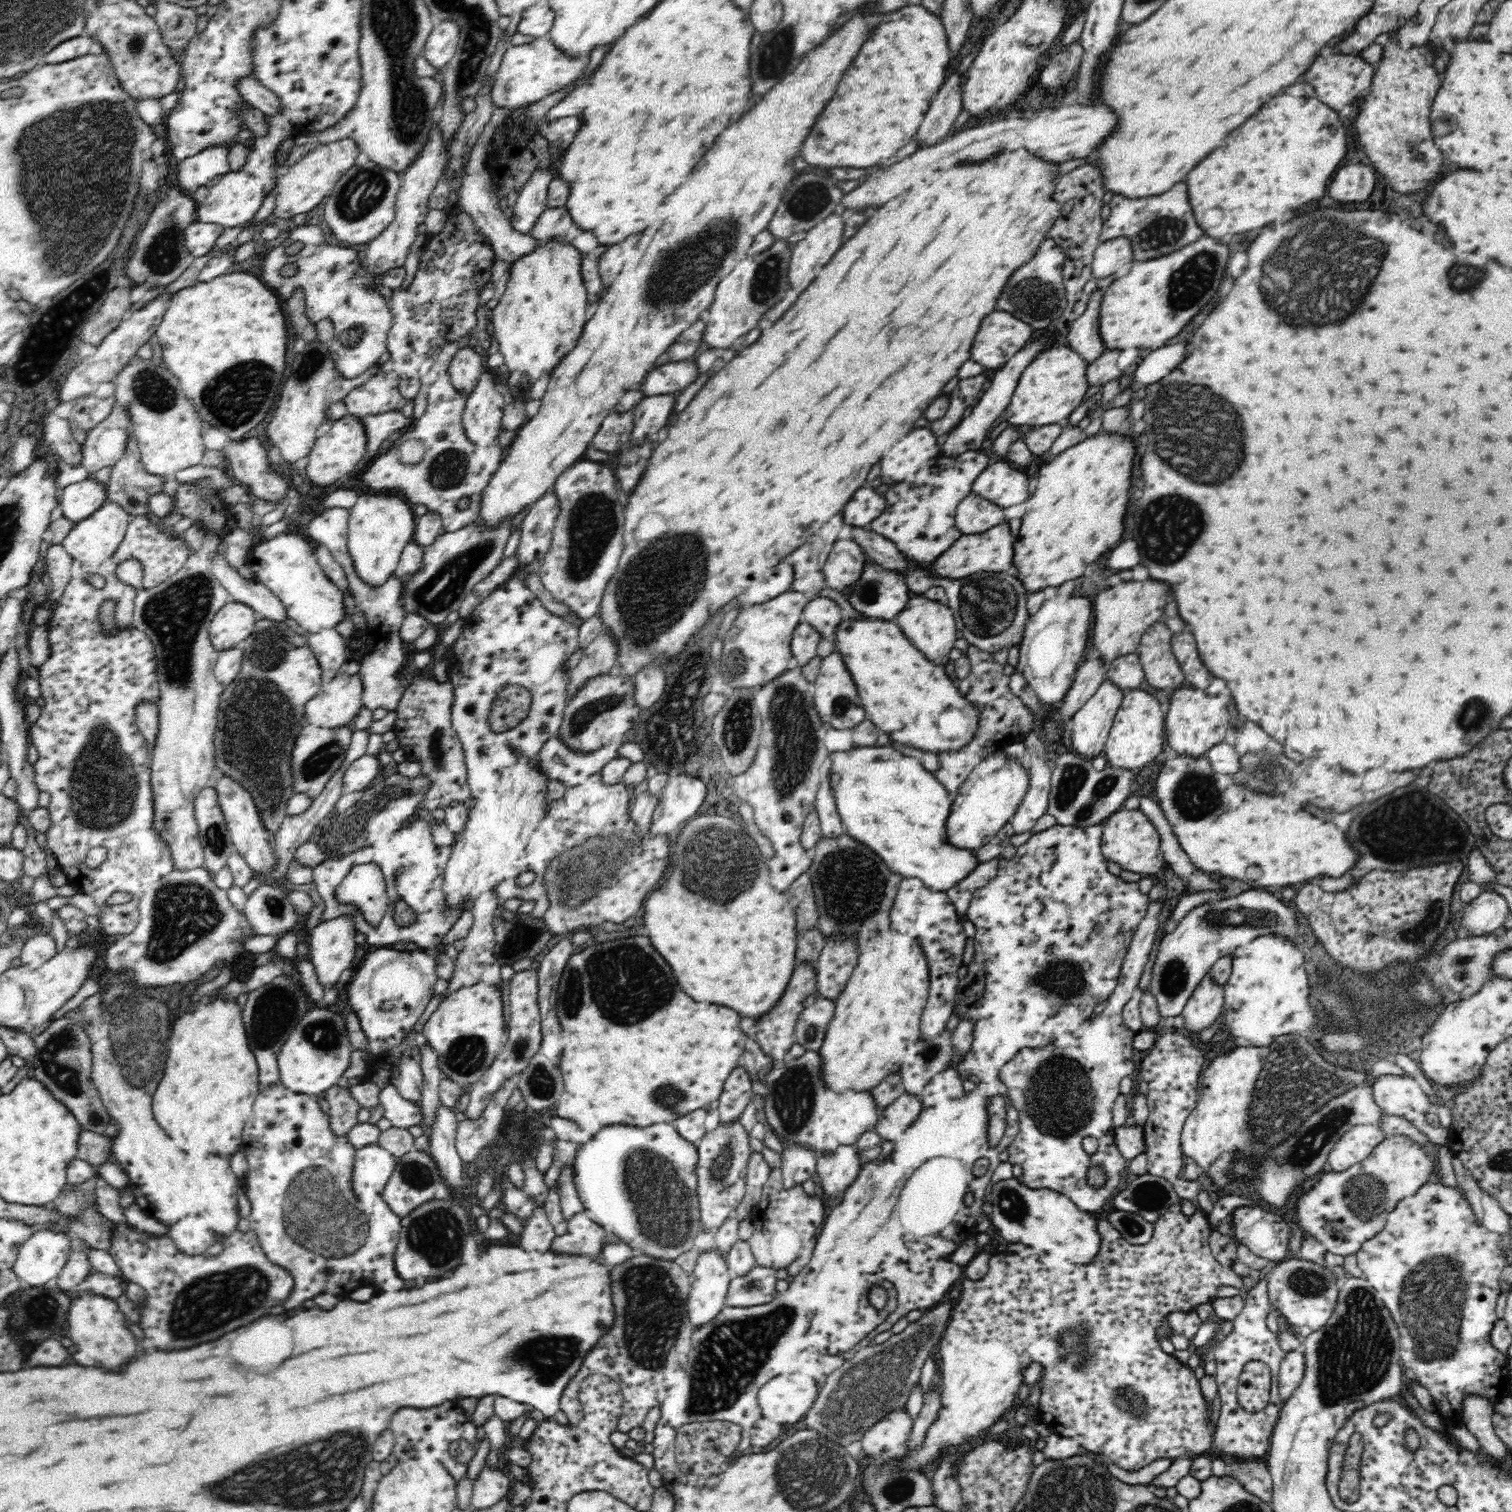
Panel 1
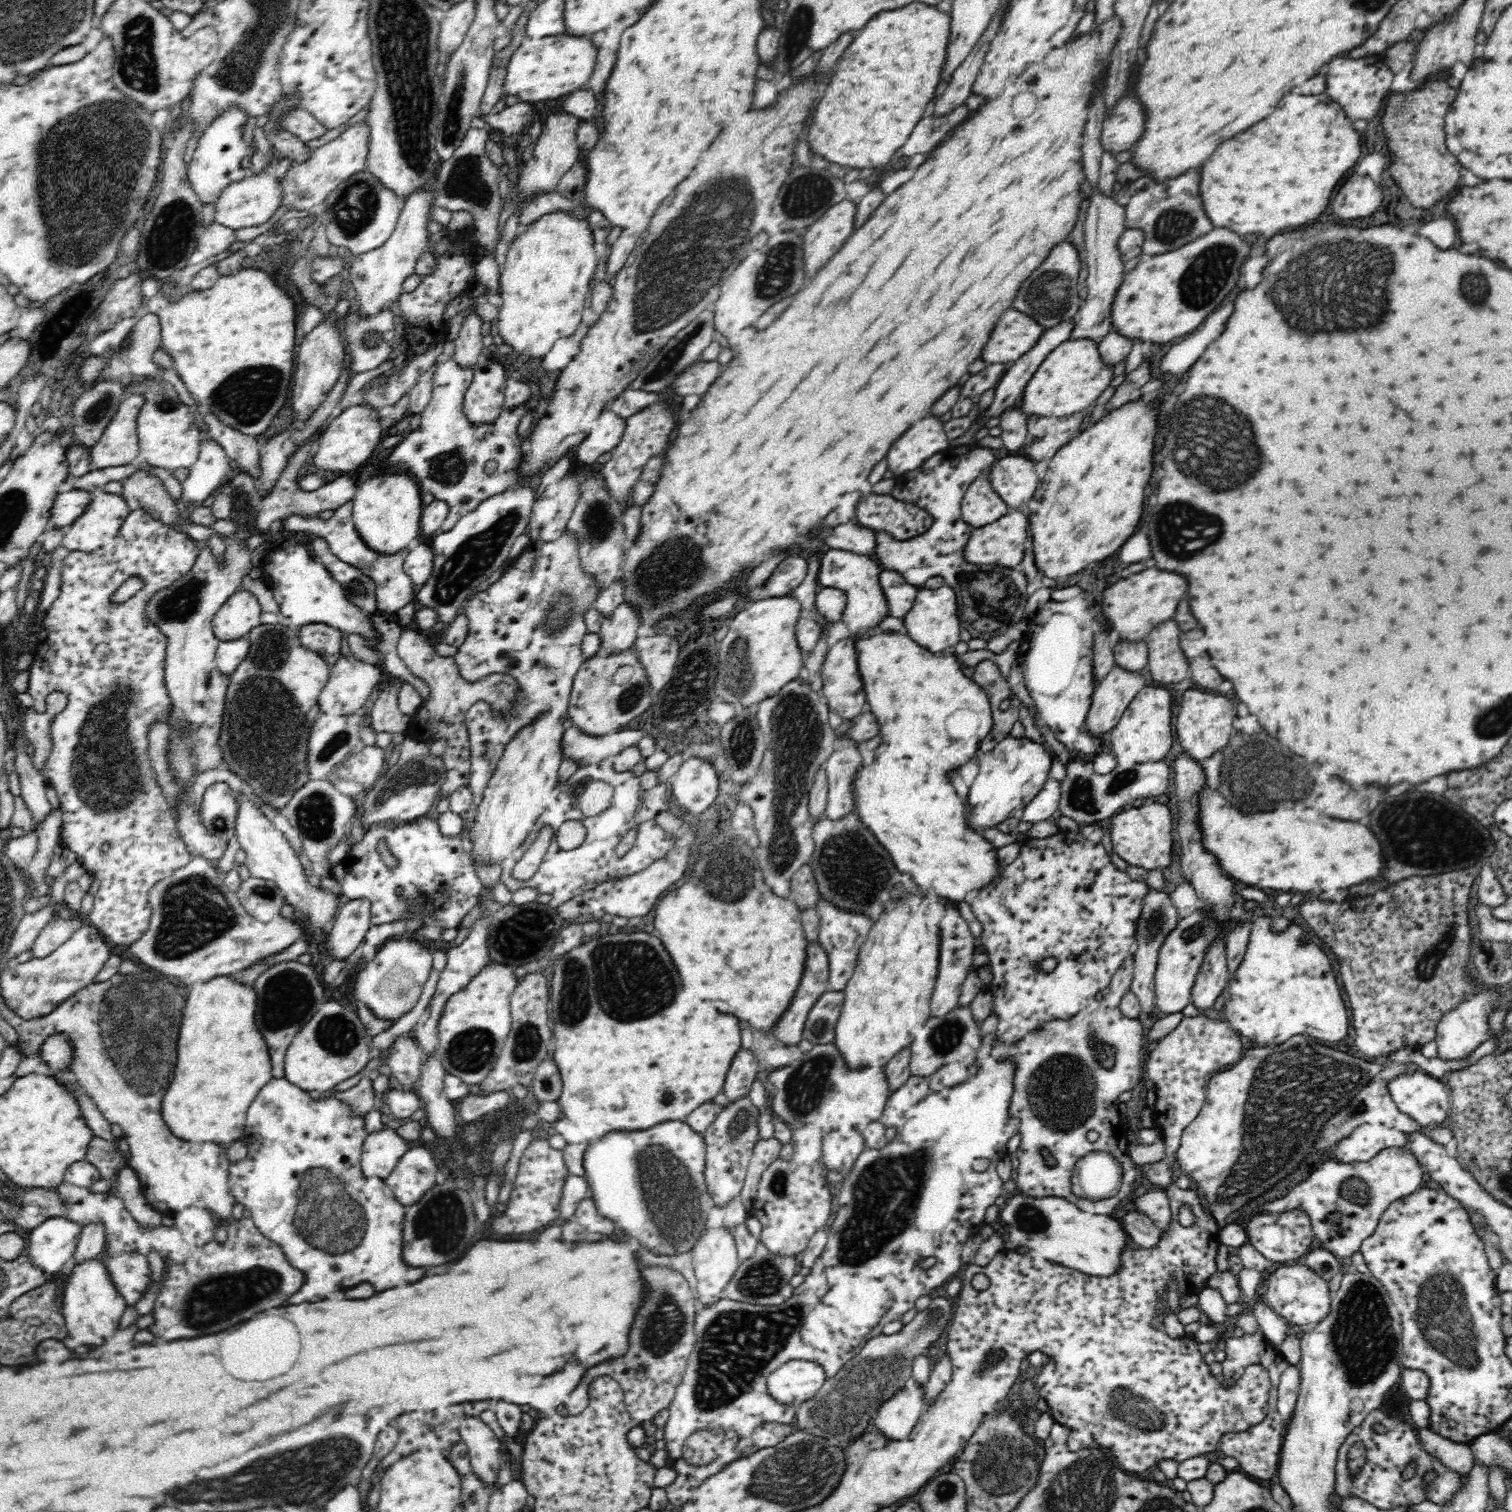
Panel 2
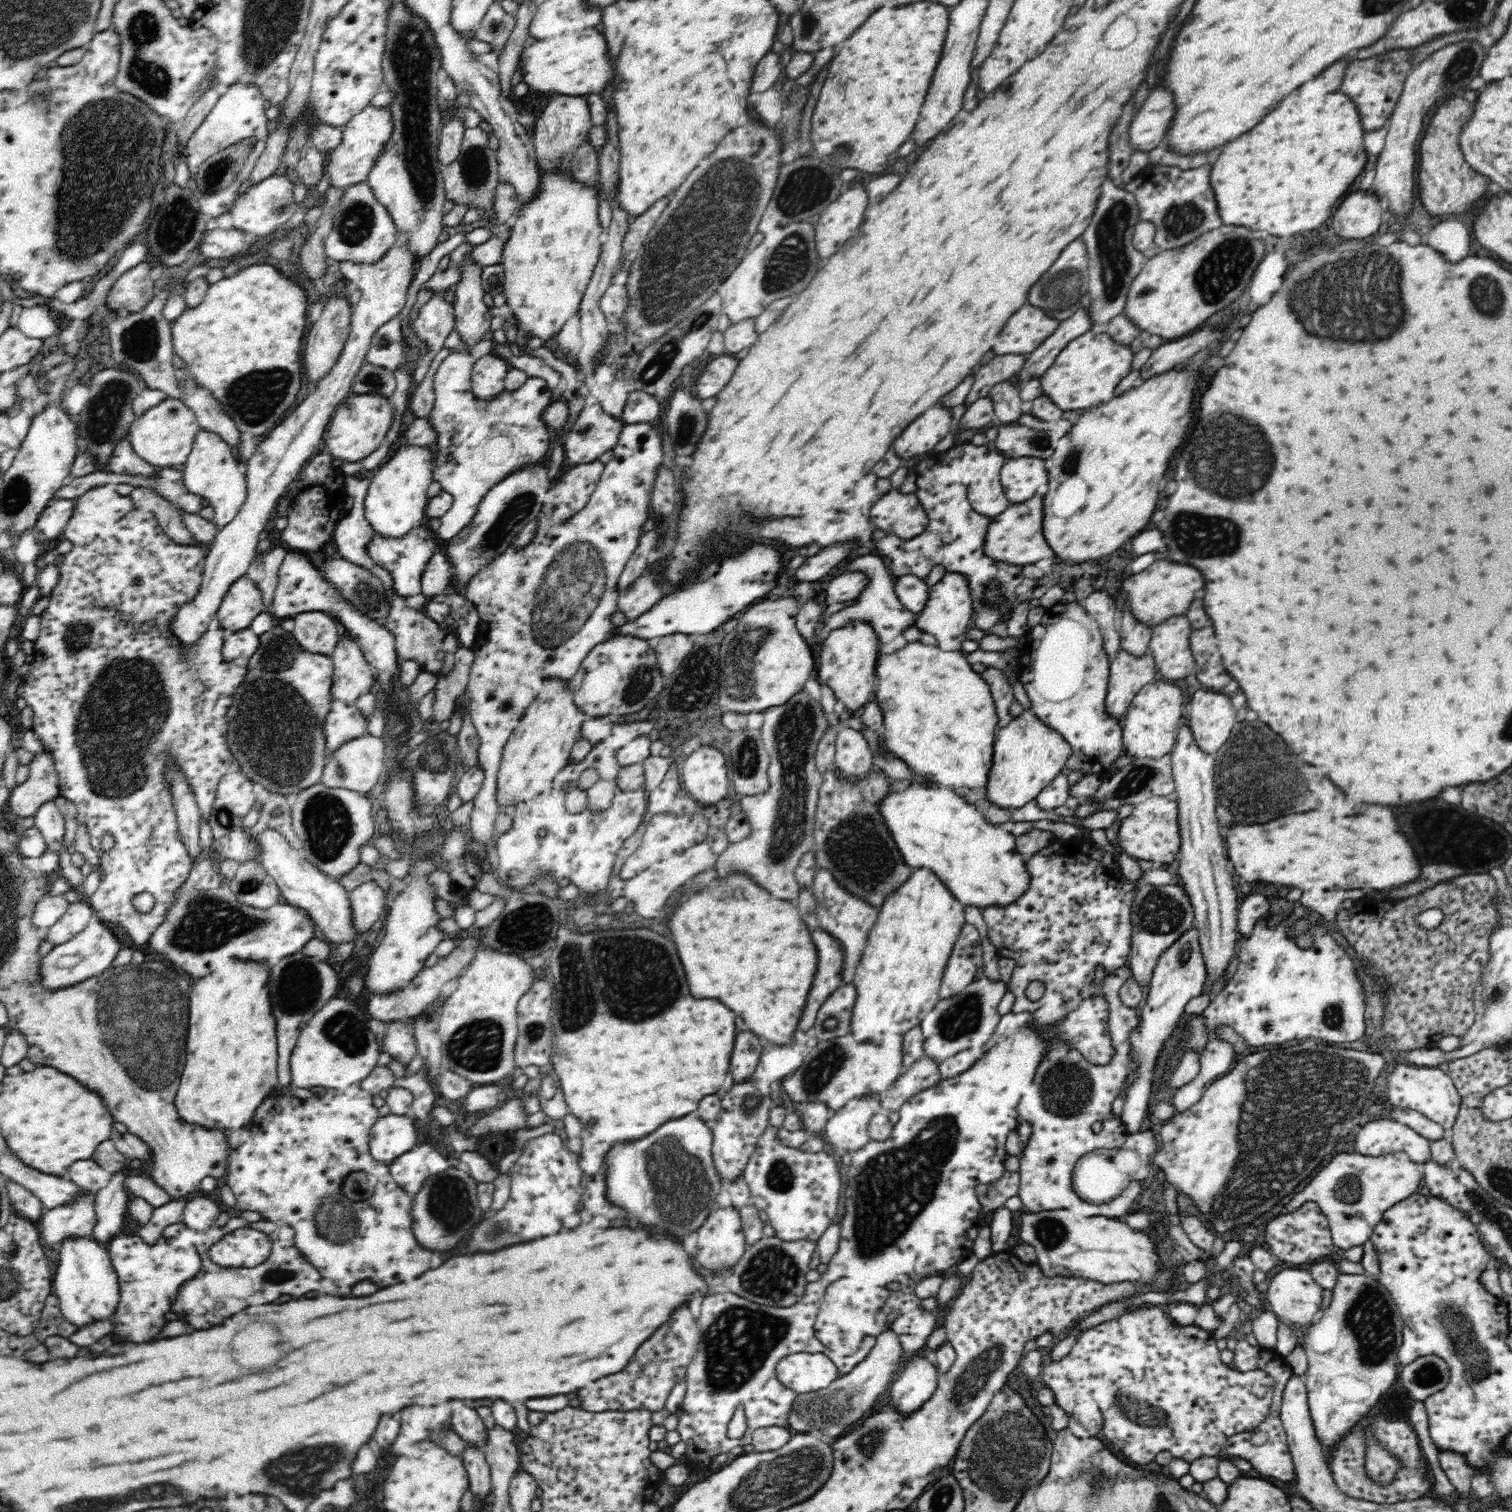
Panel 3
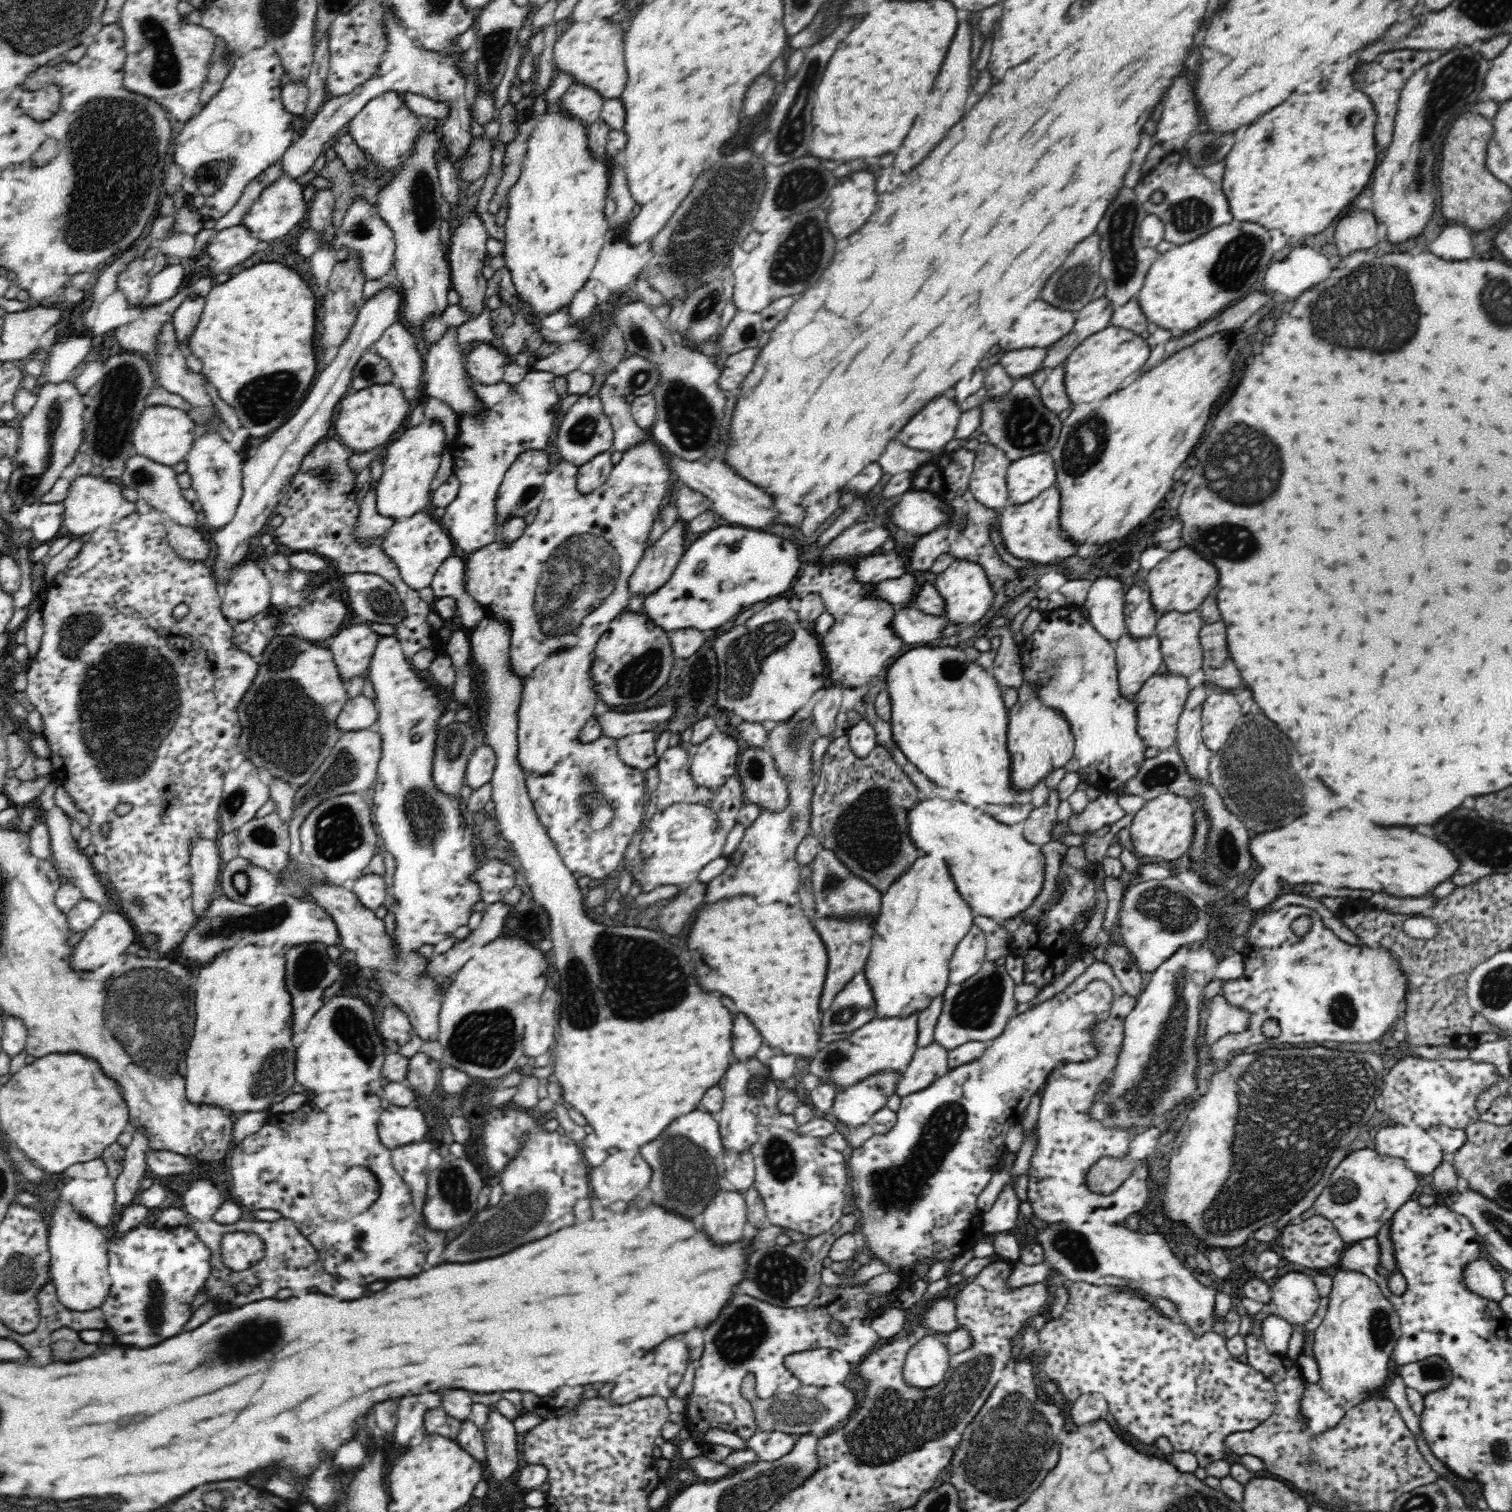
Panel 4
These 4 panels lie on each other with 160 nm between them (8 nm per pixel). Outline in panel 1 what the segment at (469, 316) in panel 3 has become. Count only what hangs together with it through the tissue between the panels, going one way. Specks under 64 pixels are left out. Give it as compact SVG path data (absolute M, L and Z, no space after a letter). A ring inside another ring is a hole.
M470 347L458 349L454 360L450 362L450 383L458 393L468 396L478 384L481 374L486 370L482 362L482 354Z

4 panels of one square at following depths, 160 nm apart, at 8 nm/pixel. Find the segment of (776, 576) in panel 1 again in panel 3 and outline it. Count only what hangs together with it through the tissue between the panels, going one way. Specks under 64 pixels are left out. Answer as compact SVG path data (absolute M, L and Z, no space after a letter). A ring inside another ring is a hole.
M840 544L821 547L821 551L818 554L806 558L804 564L795 570L794 581L817 581L828 574L828 571L837 566L837 564L848 560L848 556L852 556L852 552L862 553L863 549Z

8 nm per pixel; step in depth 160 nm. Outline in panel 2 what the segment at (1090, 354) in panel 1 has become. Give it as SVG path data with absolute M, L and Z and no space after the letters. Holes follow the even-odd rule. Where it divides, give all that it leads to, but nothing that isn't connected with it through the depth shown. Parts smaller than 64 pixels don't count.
M1094 193L1089 203L1090 208L1086 213L1083 232L1088 267L1088 276L1084 285L1088 286L1088 294L1072 318L1072 332L1069 339L1090 339L1097 345L1112 329L1110 320L1112 300L1125 276L1122 271L1125 262L1120 259L1116 242L1127 228L1124 227L1124 208L1118 205L1115 199Z

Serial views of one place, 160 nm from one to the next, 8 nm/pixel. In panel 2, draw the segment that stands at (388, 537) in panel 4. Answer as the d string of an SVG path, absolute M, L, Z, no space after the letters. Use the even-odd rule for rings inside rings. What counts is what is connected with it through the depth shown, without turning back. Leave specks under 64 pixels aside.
M352 501L346 502L334 510L332 516L327 520L320 517L306 517L290 515L285 519L283 528L294 532L305 531L310 532L316 537L320 537L328 543L328 549L342 562L354 566L358 571L368 576L375 585L376 611L396 614L402 607L411 604L415 600L416 586L413 581L405 574L403 563L407 550L397 552L393 555L384 555L382 553L374 553L370 547L366 547L366 543L360 539L356 527L351 520Z

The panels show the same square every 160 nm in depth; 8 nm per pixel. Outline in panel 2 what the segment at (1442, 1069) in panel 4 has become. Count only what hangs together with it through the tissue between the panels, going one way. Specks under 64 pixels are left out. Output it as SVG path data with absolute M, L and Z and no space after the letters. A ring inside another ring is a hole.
M1407 1071L1404 1075L1394 1078L1388 1085L1388 1093L1395 1106L1410 1119L1416 1121L1424 1130L1438 1124L1448 1124L1448 1112L1451 1107L1448 1087L1427 1073Z

